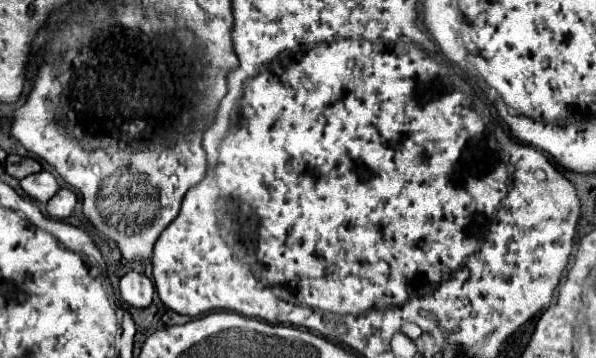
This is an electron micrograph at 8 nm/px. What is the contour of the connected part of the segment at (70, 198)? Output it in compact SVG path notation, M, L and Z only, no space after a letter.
M61 188L61 190L55 194L55 200L51 198L51 200L47 202L47 212L49 212L51 216L55 216L55 218L67 218L67 216L73 212L75 204L77 204L77 196L75 196L71 190Z

